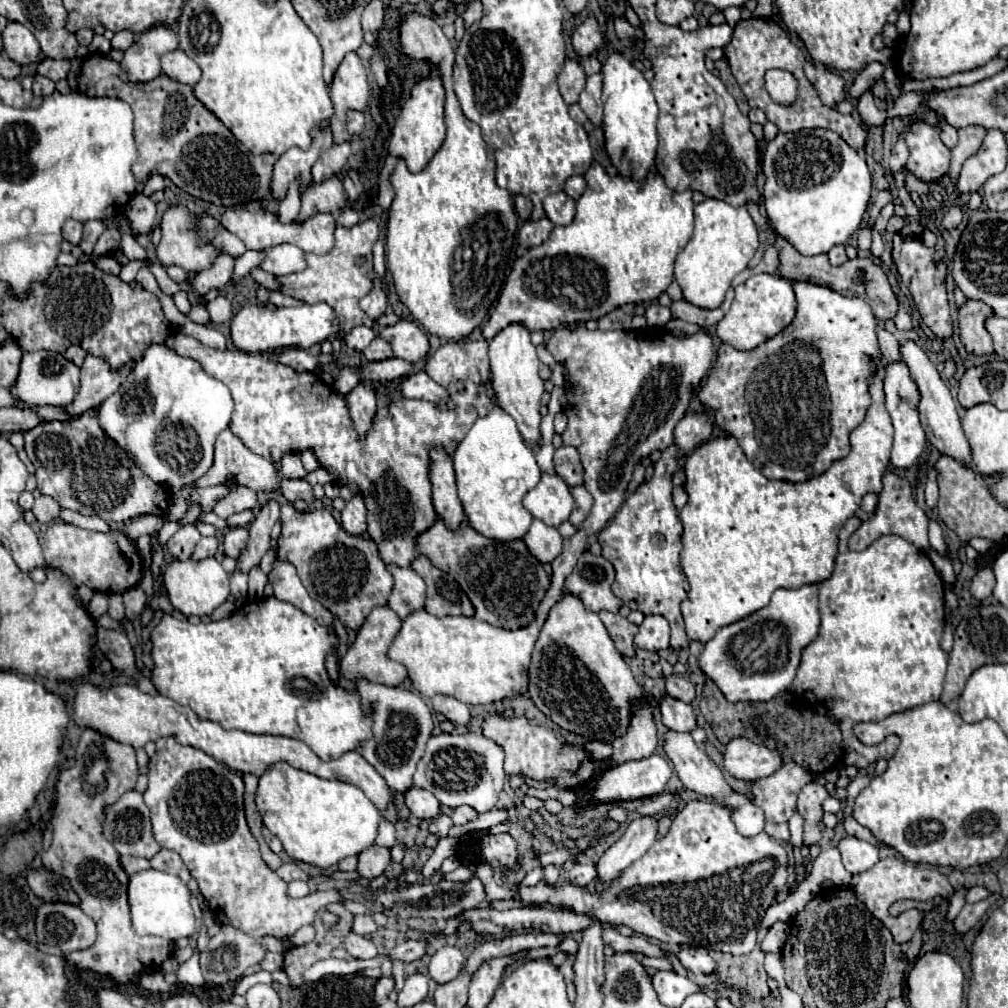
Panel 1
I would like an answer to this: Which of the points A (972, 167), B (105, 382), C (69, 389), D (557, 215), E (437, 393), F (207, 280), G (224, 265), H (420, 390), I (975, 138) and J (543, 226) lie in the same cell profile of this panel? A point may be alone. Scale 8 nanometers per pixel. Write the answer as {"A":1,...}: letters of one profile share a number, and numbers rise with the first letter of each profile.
{"A":1,"B":2,"C":3,"D":4,"E":5,"F":6,"G":6,"H":5,"I":7,"J":8}

